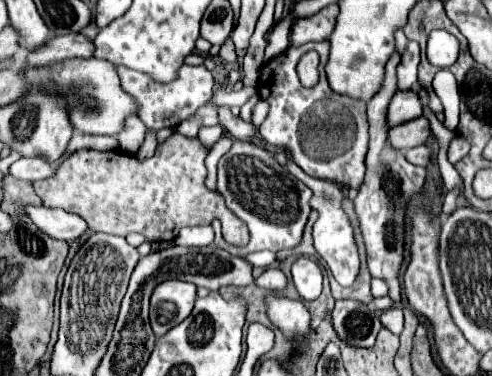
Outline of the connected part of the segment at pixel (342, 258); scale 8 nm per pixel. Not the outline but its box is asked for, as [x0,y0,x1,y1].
[285,149,361,287]

